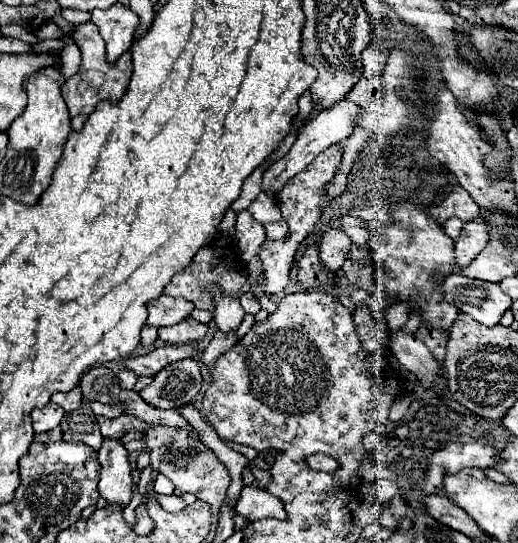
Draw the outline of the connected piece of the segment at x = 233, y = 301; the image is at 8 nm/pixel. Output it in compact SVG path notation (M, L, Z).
M209 290L217 300L217 306L215 306L215 322L219 326L219 330L223 332L231 332L231 330L237 330L243 316L245 316L245 310L241 308L239 304L239 298L225 298L221 294L221 290Z

